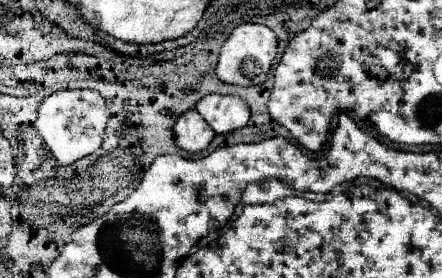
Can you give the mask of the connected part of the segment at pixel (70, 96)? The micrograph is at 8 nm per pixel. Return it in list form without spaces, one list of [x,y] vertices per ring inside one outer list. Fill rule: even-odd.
[[[64,89],[64,91],[56,91],[56,93],[48,95],[42,101],[34,127],[40,133],[40,137],[44,139],[44,143],[48,145],[48,149],[52,151],[52,155],[56,157],[56,161],[60,165],[70,165],[70,163],[94,153],[100,147],[108,117],[110,117],[110,113],[108,113],[106,101],[100,93],[90,91],[90,89],[76,89],[76,91]]]

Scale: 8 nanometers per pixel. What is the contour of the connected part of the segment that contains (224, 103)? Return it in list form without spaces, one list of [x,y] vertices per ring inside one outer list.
[[[206,95],[198,101],[196,109],[216,133],[236,131],[250,119],[250,107],[234,95]]]

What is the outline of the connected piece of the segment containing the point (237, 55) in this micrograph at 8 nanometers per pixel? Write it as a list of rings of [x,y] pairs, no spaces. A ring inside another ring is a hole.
[[[242,23],[224,41],[220,55],[218,55],[216,75],[224,83],[230,83],[230,85],[244,85],[244,87],[246,85],[262,85],[268,77],[274,57],[276,57],[276,33],[272,29],[268,29],[266,25]]]

